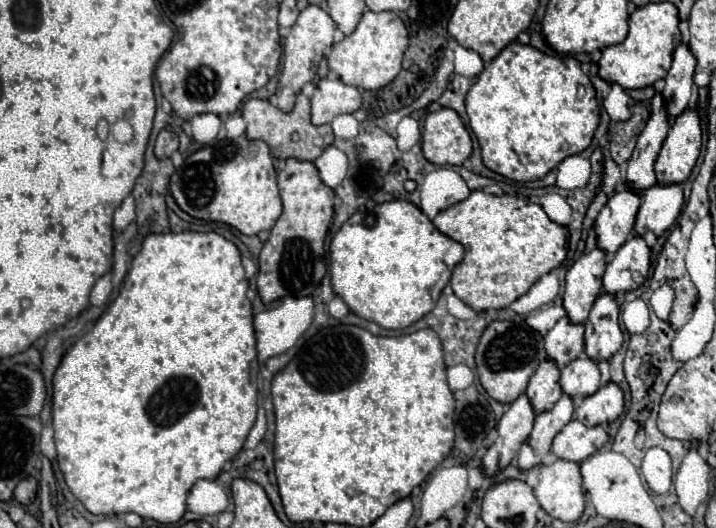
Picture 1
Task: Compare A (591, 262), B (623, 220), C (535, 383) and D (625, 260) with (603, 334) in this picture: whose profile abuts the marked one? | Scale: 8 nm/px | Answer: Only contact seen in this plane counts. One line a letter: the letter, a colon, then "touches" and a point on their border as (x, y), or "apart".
A: touches (591, 307)
B: apart
C: apart
D: touches (609, 294)

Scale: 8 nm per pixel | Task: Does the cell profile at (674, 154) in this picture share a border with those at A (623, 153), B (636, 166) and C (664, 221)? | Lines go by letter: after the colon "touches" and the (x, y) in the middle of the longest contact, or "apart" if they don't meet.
A: apart
B: touches (658, 154)
C: touches (669, 185)

